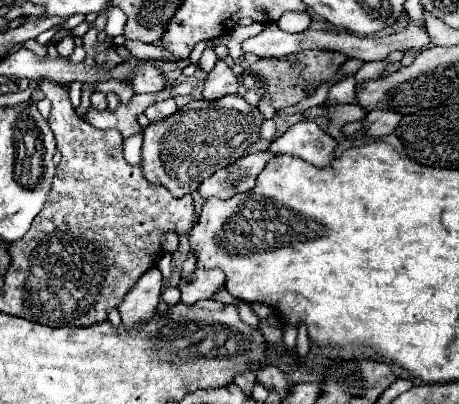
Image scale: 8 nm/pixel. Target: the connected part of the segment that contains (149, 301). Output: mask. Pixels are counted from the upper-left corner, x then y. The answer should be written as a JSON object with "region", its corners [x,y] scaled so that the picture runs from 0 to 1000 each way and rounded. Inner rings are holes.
{"region":[[[333,658],[325,673],[307,683],[307,693],[290,708],[290,718],[268,738],[259,772],[272,812],[290,812],[298,802],[316,802],[342,772],[342,752],[351,743],[351,673]]]}

